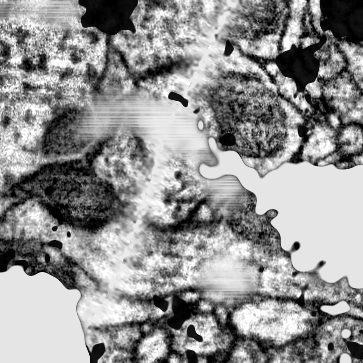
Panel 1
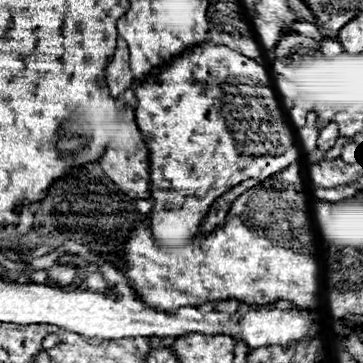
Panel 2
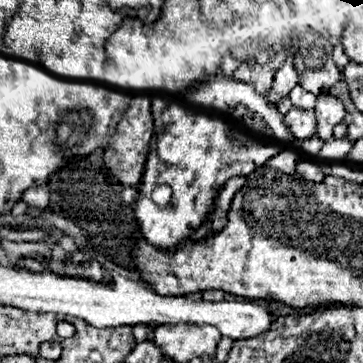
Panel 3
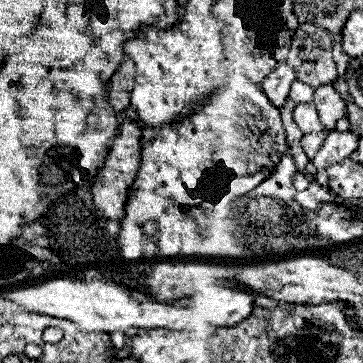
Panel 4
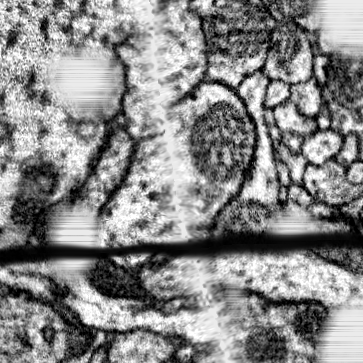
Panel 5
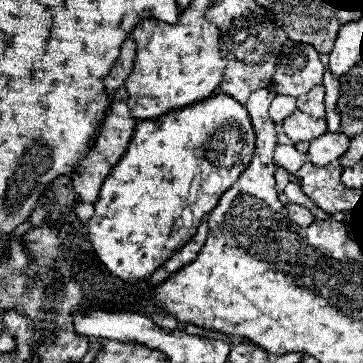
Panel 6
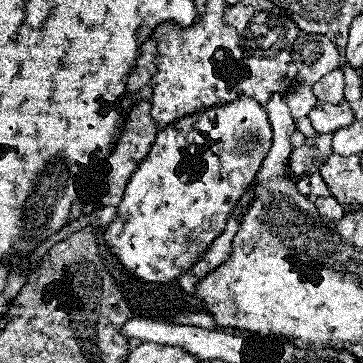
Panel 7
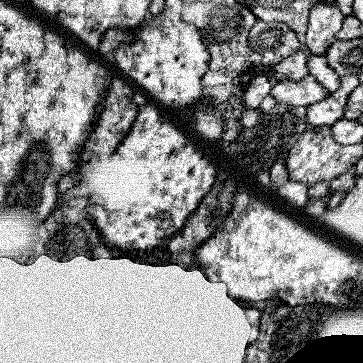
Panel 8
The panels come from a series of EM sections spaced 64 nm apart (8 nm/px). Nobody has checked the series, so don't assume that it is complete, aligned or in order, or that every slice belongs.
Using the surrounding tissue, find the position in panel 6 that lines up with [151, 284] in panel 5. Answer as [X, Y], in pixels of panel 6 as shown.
[152, 295]

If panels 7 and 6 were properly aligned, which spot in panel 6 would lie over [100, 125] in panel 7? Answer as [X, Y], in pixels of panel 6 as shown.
[79, 122]

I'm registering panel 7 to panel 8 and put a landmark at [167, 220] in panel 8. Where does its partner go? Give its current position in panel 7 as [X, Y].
[178, 260]

